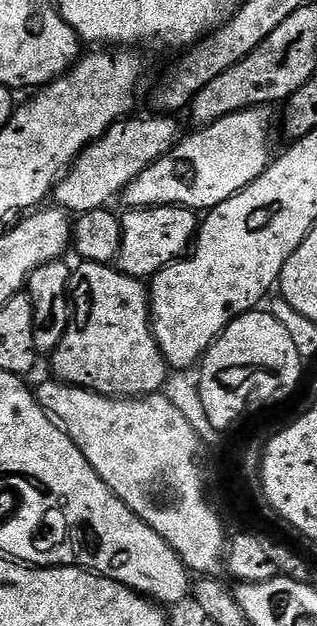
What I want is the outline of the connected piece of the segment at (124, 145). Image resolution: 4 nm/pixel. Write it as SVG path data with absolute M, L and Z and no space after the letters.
M172 115L156 117L129 116L113 123L100 140L83 149L64 178L56 184L54 201L59 208L72 215L86 211L98 211L111 206L112 200L119 198L124 188L146 167L150 167L160 157L164 157L181 140L180 125Z

